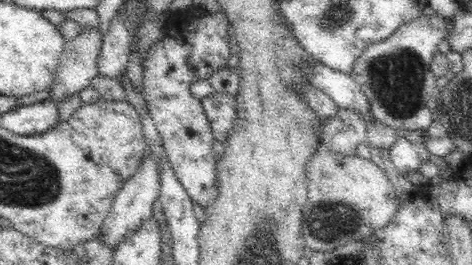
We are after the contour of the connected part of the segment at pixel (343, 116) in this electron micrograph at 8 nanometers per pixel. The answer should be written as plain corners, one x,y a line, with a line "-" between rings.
339,108
335,116
323,122
322,148
324,149
343,155
353,155
359,144
367,142
367,121
357,110

